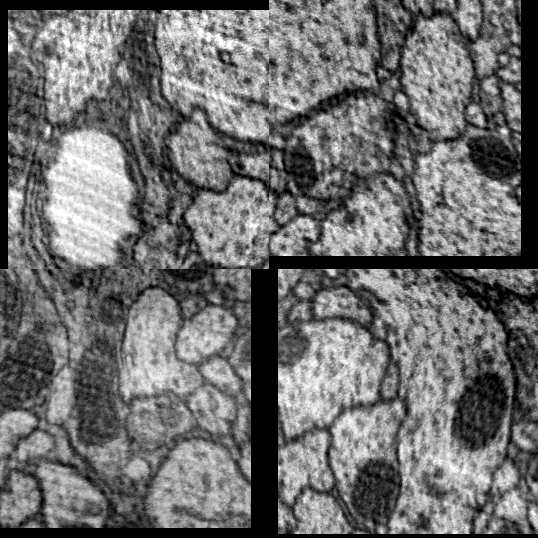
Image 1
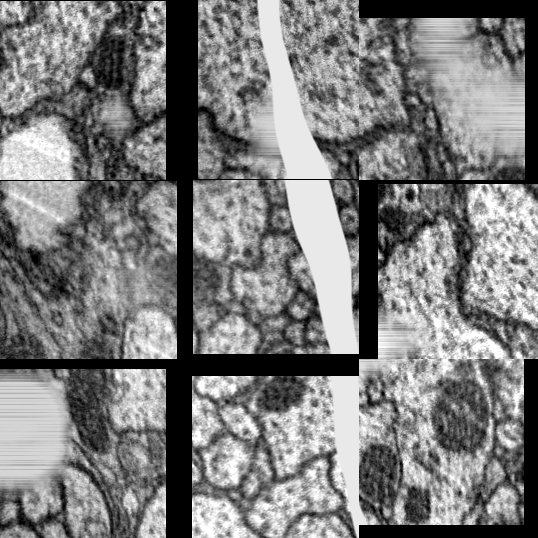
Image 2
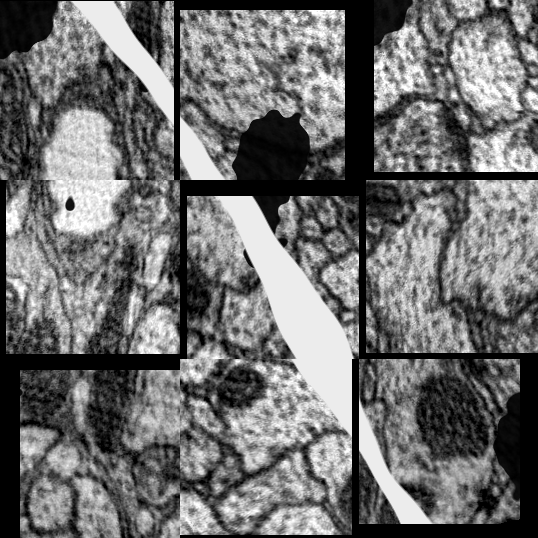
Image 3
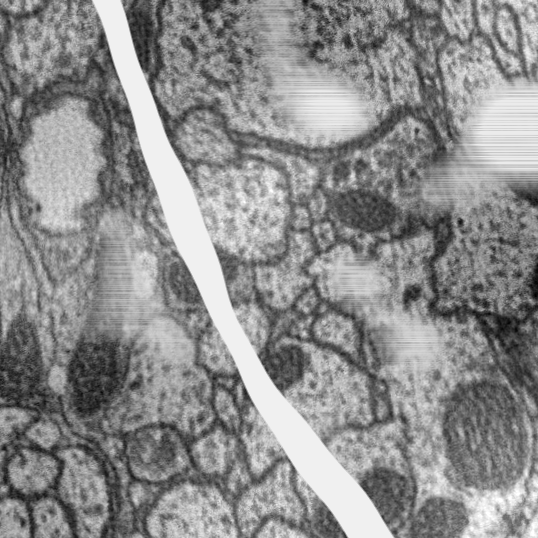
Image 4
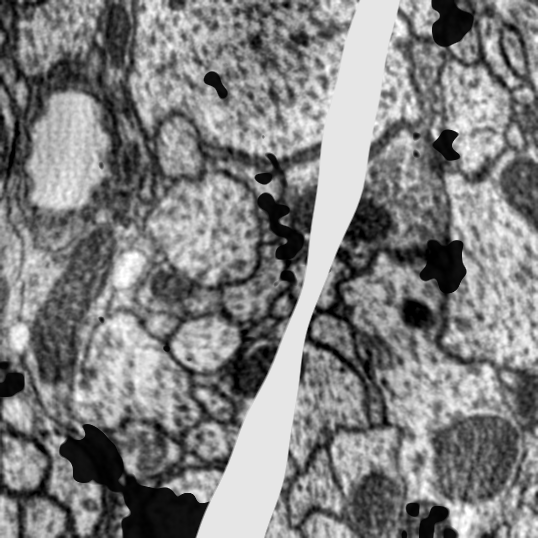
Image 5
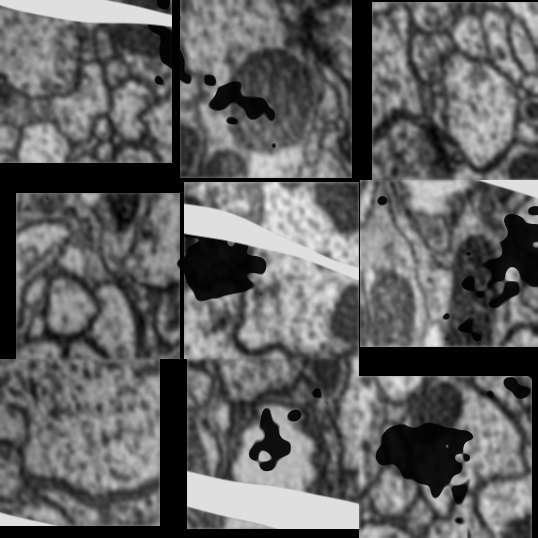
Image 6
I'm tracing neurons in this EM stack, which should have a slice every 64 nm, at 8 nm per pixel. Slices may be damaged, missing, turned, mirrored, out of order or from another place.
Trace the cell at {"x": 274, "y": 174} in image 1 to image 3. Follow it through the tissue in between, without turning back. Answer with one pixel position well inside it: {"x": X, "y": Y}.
{"x": 327, "y": 216}

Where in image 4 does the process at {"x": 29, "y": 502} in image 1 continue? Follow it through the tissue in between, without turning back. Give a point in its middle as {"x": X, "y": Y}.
{"x": 32, "y": 472}

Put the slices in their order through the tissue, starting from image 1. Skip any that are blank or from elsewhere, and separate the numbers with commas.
1, 2, 3, 4, 5, 6

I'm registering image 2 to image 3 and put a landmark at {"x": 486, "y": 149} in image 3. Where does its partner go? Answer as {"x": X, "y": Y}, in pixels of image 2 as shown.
{"x": 480, "y": 195}

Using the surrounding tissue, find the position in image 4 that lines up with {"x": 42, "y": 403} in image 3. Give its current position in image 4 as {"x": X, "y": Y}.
{"x": 15, "y": 393}

